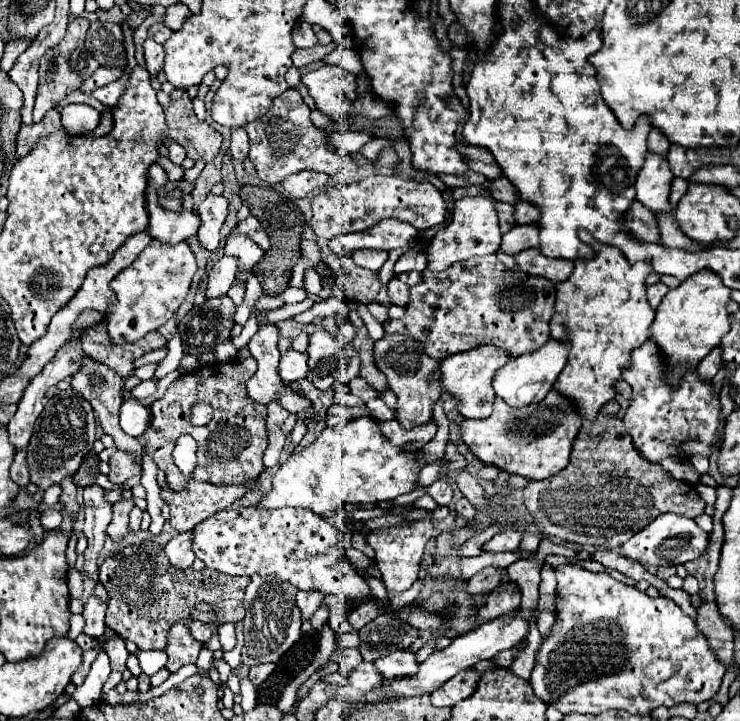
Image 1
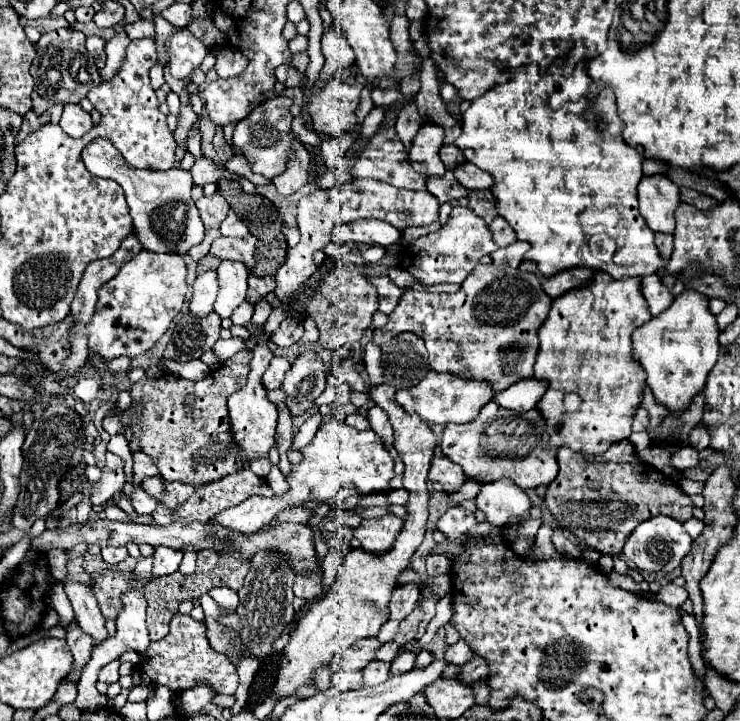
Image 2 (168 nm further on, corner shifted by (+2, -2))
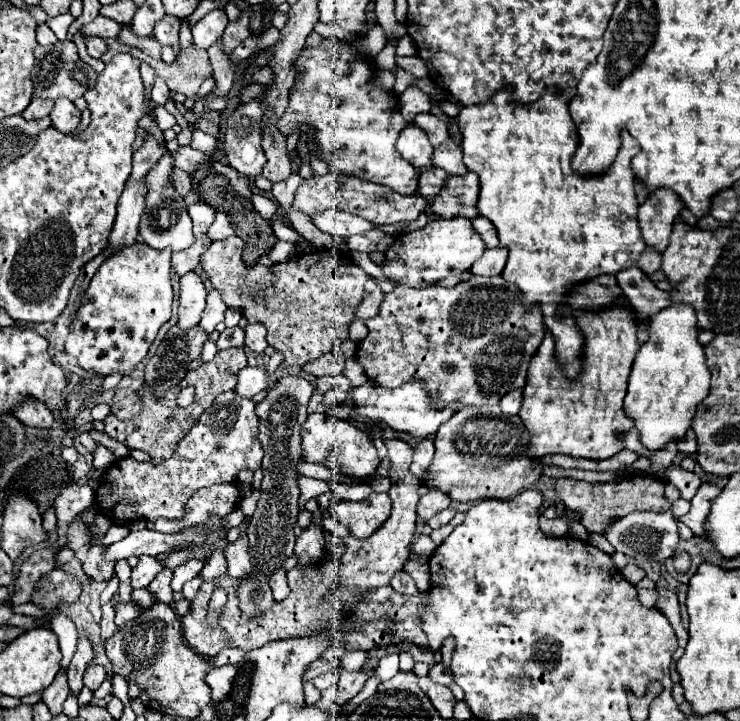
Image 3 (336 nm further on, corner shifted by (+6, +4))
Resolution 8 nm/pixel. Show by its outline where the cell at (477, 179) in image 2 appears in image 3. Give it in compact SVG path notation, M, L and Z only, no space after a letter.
M448 138L444 144L440 144L434 150L432 164L436 164L436 168L446 170L448 174L464 174L464 172L468 172L468 168L464 168L464 162L462 162L462 152L454 144L452 138Z

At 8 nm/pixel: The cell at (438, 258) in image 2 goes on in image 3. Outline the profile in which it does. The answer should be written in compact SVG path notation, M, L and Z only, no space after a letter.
M430 220L424 228L402 234L384 252L384 262L380 264L382 274L398 284L410 288L428 288L446 276L458 276L466 272L484 254L484 242L474 232L468 220Z

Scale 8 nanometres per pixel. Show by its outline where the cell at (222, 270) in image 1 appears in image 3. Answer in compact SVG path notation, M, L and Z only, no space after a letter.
M188 272L180 278L178 292L178 326L182 330L190 330L200 322L200 314L206 304L206 288L202 278L194 272Z

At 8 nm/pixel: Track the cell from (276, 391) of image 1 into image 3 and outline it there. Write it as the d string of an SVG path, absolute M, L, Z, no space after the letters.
M230 390L216 396L214 404L202 412L198 422L178 442L174 454L162 464L136 462L132 456L114 460L96 488L96 506L114 524L128 524L132 520L156 522L158 518L180 520L194 492L212 484L234 482L240 470L256 472L262 456L254 402Z

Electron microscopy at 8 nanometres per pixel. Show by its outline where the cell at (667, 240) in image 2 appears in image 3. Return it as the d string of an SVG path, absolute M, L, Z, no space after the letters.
M646 248L646 252L644 252L644 254L640 256L640 260L638 260L638 266L640 266L640 270L644 270L646 274L652 274L652 272L660 270L660 254Z

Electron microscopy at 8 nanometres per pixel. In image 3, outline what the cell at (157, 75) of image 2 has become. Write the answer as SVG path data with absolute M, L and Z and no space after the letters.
M156 78L154 86L152 86L152 102L158 104L158 106L164 106L168 100L170 100L170 90L168 90L166 82Z

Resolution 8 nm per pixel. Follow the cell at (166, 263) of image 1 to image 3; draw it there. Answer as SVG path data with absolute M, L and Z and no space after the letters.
M132 244L112 254L94 274L82 296L82 306L70 324L66 354L78 360L78 366L100 376L130 376L148 354L160 326L170 320L172 250L154 250L148 244Z

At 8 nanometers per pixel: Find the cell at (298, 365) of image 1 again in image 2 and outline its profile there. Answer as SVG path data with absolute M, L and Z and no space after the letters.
M274 356L268 370L264 372L264 386L268 386L268 390L274 390L274 388L280 388L282 382L284 382L284 376L286 372L290 370L290 362L282 356Z

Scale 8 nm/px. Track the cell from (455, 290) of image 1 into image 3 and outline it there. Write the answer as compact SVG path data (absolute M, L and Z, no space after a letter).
M458 284L454 288L432 286L424 290L394 286L392 292L384 294L378 314L364 324L368 336L358 344L356 360L366 376L374 384L386 388L398 388L410 380L422 380L426 394L432 398L432 408L436 410L454 402L480 410L482 406L498 404L510 390L524 388L528 362L544 338L540 312L524 312L516 290L470 288L468 284Z

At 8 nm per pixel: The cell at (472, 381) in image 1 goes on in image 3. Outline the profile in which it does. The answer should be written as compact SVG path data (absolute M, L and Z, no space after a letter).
M412 380L412 384L404 384L400 388L380 388L372 382L366 382L364 386L360 388L354 388L348 398L346 398L346 404L354 404L356 408L356 414L358 416L364 416L372 422L380 422L384 426L388 426L390 430L398 432L398 434L410 434L410 436L416 436L416 438L432 438L436 434L436 430L440 428L440 424L448 422L450 416L454 414L454 410L458 408L458 404L452 404L452 408L448 410L442 410L442 412L436 412L430 408L430 398L426 396L426 392L422 390L422 384L420 380Z

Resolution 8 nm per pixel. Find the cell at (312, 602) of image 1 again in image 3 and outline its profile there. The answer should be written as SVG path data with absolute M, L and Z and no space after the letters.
M312 522L296 540L294 552L298 556L298 564L316 564L318 560L322 560L324 544L324 528Z

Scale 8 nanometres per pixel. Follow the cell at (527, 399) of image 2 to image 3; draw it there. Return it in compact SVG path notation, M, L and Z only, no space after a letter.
M516 390L516 392L508 392L508 396L504 396L500 400L500 408L502 408L502 414L504 416L514 416L518 414L522 406L522 390Z

